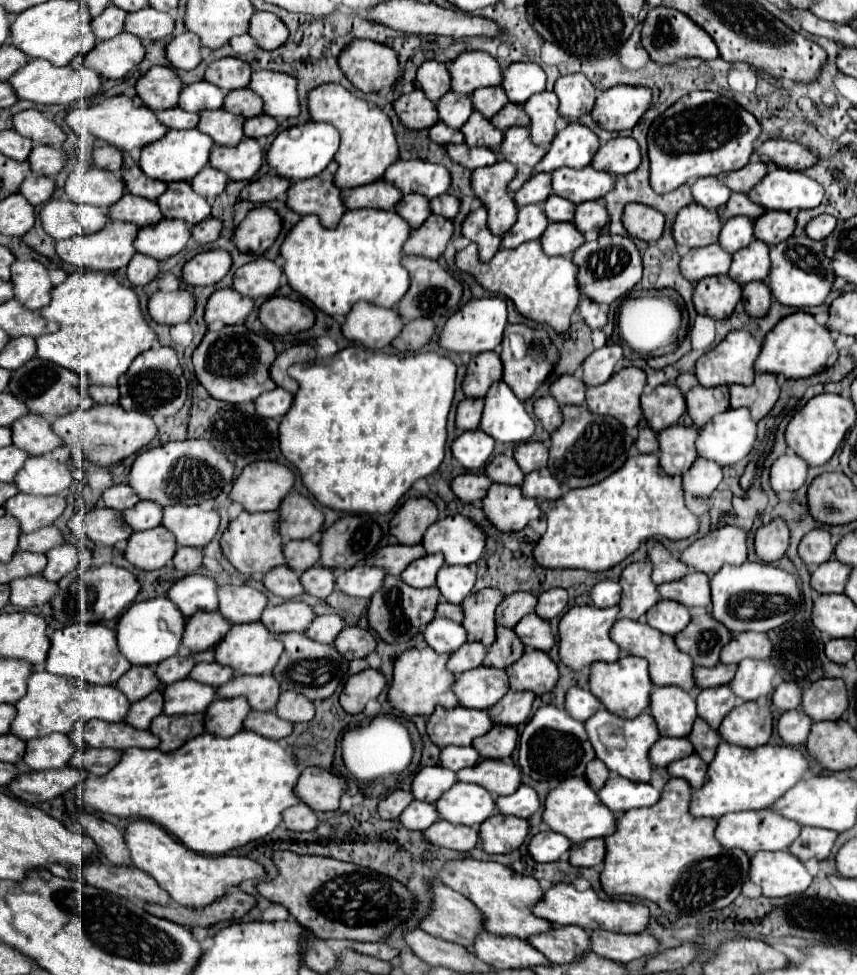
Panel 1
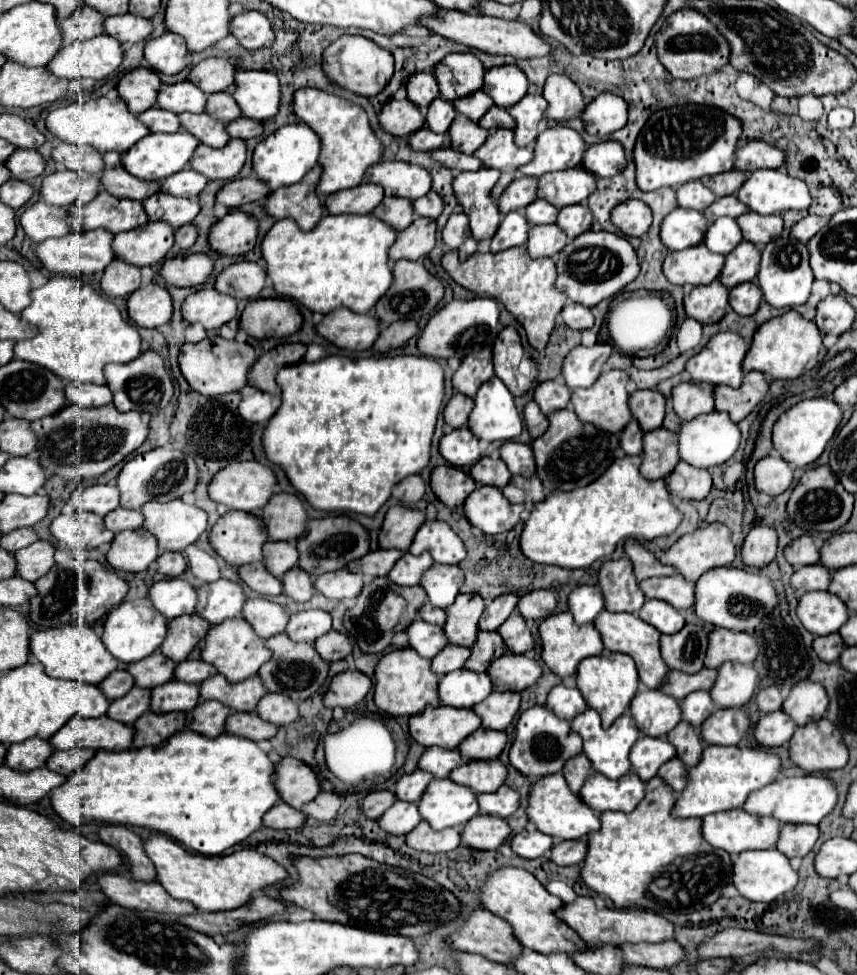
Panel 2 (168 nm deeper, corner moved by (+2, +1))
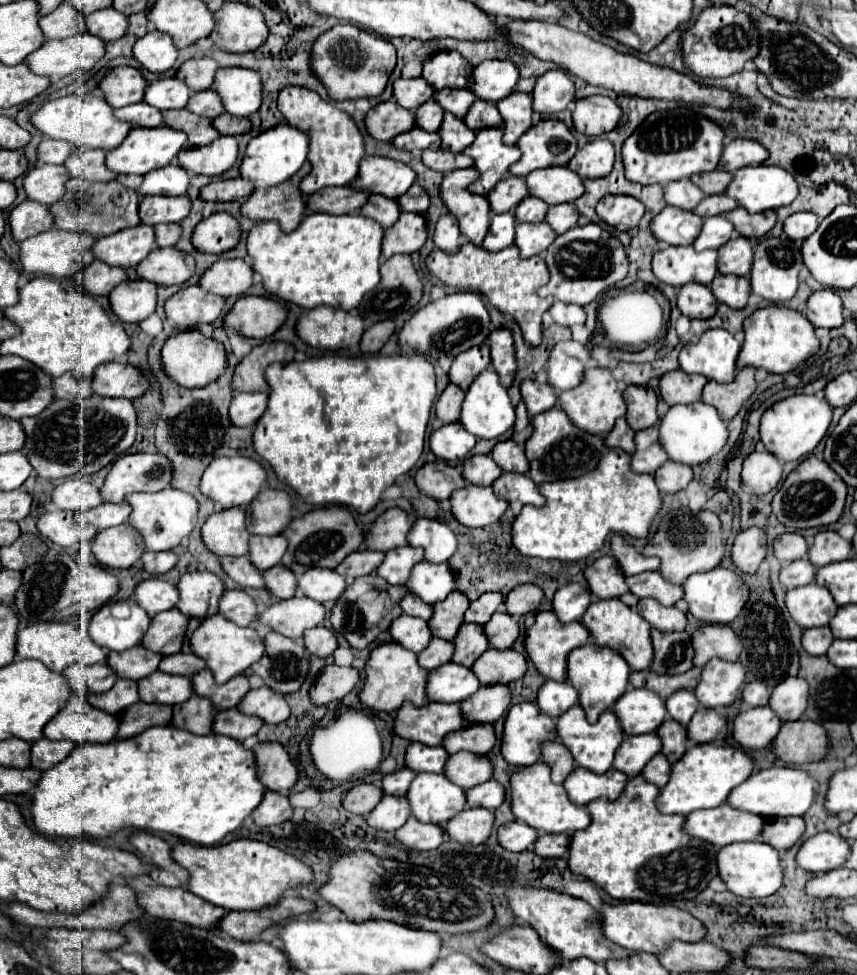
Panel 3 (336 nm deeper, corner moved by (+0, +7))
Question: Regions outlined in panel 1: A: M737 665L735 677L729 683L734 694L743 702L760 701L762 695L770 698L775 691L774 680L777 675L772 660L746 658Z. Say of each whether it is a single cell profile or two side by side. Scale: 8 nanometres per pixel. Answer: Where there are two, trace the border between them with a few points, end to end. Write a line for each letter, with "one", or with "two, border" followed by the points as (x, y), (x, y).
A: one

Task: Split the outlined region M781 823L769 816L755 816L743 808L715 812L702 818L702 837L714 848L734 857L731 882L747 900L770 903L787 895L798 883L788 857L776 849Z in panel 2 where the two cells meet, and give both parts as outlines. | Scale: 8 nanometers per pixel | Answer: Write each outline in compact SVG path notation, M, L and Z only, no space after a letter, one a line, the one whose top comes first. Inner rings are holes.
M743 808L715 812L702 818L702 837L714 848L737 856L748 850L766 850L776 847L781 823L769 816L755 816Z
M778 849L748 850L734 856L731 882L747 900L756 903L770 903L787 895L798 883L796 870L790 868L788 857Z

